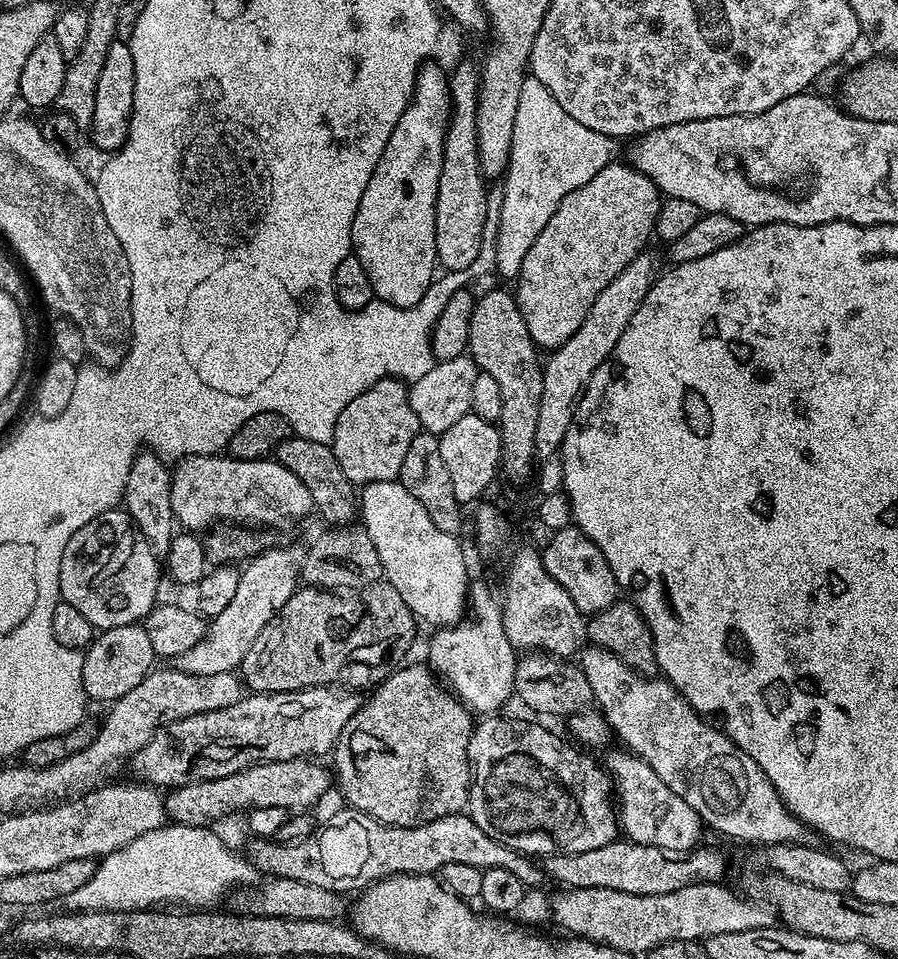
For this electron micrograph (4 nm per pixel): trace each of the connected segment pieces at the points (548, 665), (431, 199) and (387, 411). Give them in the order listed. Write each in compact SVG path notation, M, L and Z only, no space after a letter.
M529 651L516 661L516 673L512 683L515 699L521 700L532 712L540 716L567 718L583 712L593 703L590 682L582 674L579 663L568 658L549 656L547 652Z
M433 62L420 65L416 75L416 85L412 103L406 106L370 182L366 182L366 194L358 202L358 214L354 214L352 223L352 246L354 255L366 266L366 275L370 277L372 295L382 304L393 304L399 308L409 308L422 302L422 294L438 275L436 259L436 199L438 198L438 178L442 174L442 150L444 135L448 129L448 117L452 110L452 91L448 88L447 71L443 72Z
M379 380L370 386L342 414L338 414L338 426L334 426L334 438L332 439L332 453L334 458L342 466L342 474L350 478L353 486L363 486L373 484L374 482L386 482L387 480L396 480L402 470L402 462L406 458L406 450L410 450L410 442L414 442L416 435L422 431L418 422L418 414L410 406L408 397L409 385L402 380Z

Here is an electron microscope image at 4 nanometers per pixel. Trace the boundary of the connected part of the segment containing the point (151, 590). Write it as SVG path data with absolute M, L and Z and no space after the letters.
M123 510L103 512L98 514L98 518L86 522L86 526L82 526L82 530L78 530L74 538L66 542L60 567L60 595L63 603L74 606L74 610L79 610L92 624L93 629L126 626L143 621L148 611L156 607L160 572L162 576L161 561L150 546L150 542L146 542L144 535L136 529L136 524L127 512Z

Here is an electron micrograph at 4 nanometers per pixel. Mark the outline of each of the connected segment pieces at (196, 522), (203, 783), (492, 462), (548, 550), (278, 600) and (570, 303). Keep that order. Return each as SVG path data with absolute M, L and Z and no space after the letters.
M228 454L186 456L171 469L171 474L170 506L174 510L176 524L193 534L207 530L217 522L241 526L267 526L276 530L281 527L279 524L300 520L314 508L310 490L302 486L302 478L298 478L298 474L290 474L290 470L286 470L286 466L282 466L275 458L238 460Z
M312 758L299 760L279 760L278 762L266 762L265 764L252 764L243 768L240 772L230 774L221 780L199 780L197 784L183 784L181 788L173 788L164 796L164 811L169 821L177 824L211 825L211 820L220 820L231 812L243 813L249 808L261 808L262 806L278 806L285 810L308 810L311 804L316 804L328 792L328 787L333 787L334 780L323 768L323 763Z
M466 415L458 418L450 430L439 433L442 446L442 463L450 474L450 482L454 485L454 498L458 498L461 506L468 506L471 500L476 500L492 484L492 479L498 476L500 467L500 429L493 421L483 420L474 415Z
M569 526L551 533L547 537L548 545L542 548L546 574L570 594L574 606L584 613L585 617L593 616L595 612L606 610L621 595L622 589L614 578L614 570L610 570L610 562L606 562L606 554L586 538L586 534L575 526Z
M292 544L268 548L241 569L237 591L221 614L214 616L205 629L202 642L175 657L174 666L183 673L222 674L237 671L254 639L269 624L273 614L293 596L300 586L305 562L305 547Z
M611 162L594 174L590 182L573 193L561 198L561 204L555 210L534 244L522 260L520 275L514 280L514 295L518 302L518 310L522 310L522 318L526 322L526 330L530 330L530 338L537 349L554 350L582 326L582 318L586 318L590 306L594 306L594 298L630 266L635 256L645 251L644 244L654 236L658 210L662 203L662 193L656 188L646 174L642 174L627 162Z

